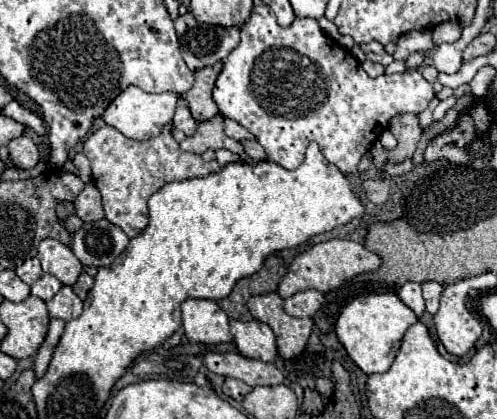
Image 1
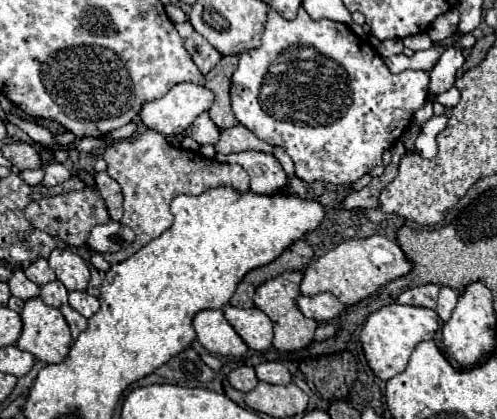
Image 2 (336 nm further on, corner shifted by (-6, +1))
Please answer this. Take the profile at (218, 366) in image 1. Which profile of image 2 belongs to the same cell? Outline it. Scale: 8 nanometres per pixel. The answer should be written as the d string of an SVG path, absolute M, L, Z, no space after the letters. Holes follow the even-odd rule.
M280 361L262 362L254 370L256 370L258 380L262 380L262 382L268 382L268 384L290 384L290 372L286 370L286 366Z

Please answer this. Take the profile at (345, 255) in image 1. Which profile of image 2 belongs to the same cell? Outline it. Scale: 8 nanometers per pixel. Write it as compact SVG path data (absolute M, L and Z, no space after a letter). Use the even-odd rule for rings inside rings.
M374 234L370 238L346 240L334 250L326 252L318 260L314 260L306 270L300 282L300 292L304 296L314 296L320 292L332 292L342 304L356 304L370 294L374 294L386 282L408 274L412 268L410 260L404 256L396 240L388 240L386 236Z

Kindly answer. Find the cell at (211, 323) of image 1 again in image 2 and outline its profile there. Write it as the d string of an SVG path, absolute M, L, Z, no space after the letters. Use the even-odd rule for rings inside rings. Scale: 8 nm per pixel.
M200 310L194 316L194 330L198 334L198 342L210 354L244 356L248 352L248 346L226 322L222 310Z

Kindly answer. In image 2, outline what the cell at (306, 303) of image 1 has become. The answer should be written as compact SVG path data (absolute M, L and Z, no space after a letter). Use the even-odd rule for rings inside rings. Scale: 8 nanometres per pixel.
M316 294L316 296L298 296L296 304L300 312L316 322L328 322L344 310L344 304L334 294Z

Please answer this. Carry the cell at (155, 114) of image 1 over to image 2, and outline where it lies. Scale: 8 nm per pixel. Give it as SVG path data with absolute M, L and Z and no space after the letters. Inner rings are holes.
M176 84L166 96L150 100L140 110L140 120L146 128L162 136L184 132L196 116L206 112L214 102L214 94L200 84Z

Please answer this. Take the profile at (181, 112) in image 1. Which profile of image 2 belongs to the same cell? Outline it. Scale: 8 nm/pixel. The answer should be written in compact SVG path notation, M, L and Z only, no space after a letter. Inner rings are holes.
M208 112L200 114L200 116L192 122L192 126L186 130L186 136L194 138L198 144L214 144L214 142L218 140L218 134L220 134L220 130L218 130L218 126L210 120Z

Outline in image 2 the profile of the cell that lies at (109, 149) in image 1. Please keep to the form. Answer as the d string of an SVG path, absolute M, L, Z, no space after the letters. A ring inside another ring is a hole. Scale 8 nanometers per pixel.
M144 130L134 138L112 142L102 150L100 156L108 164L108 176L120 184L124 194L124 216L120 222L130 226L136 234L136 242L124 254L134 254L140 246L146 246L150 240L158 238L170 228L174 220L170 214L170 200L176 194L202 194L204 190L216 186L234 186L240 192L248 190L250 180L240 164L220 164L216 160L200 156L198 152L186 152L188 150L172 146L162 134L154 130ZM196 160L198 166L194 166Z

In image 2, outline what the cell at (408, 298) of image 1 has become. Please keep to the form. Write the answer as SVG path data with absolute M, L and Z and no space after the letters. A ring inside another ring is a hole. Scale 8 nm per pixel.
M438 284L416 286L416 288L410 288L410 290L404 290L404 292L398 296L398 302L400 302L400 304L412 304L412 306L434 308L434 306L436 306L438 290L440 290Z

